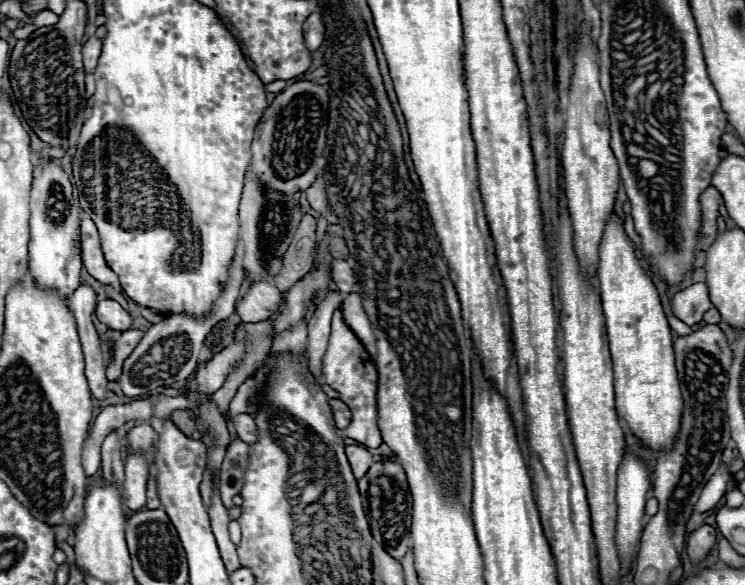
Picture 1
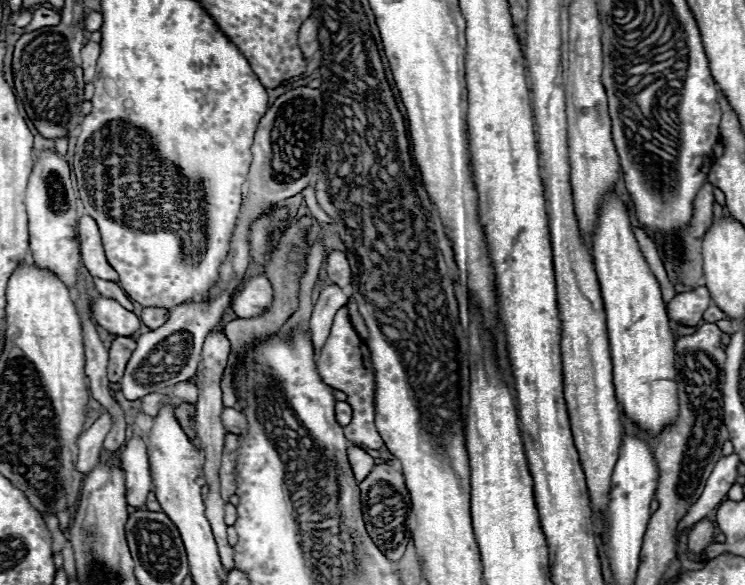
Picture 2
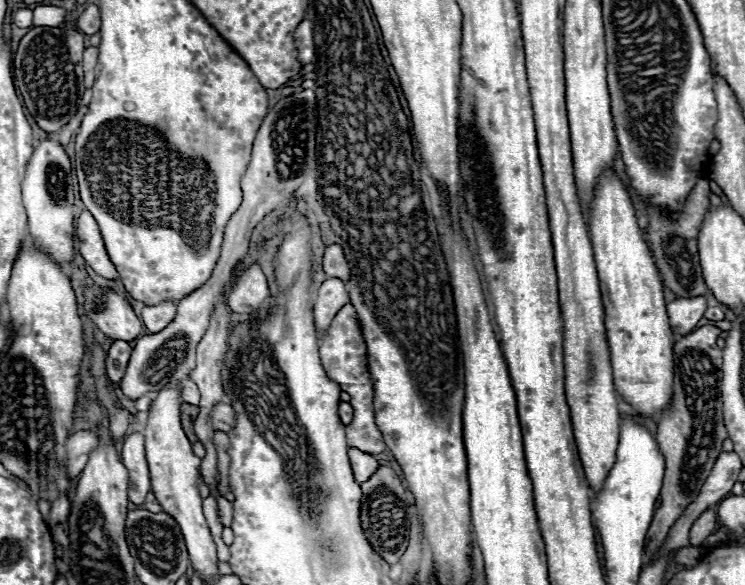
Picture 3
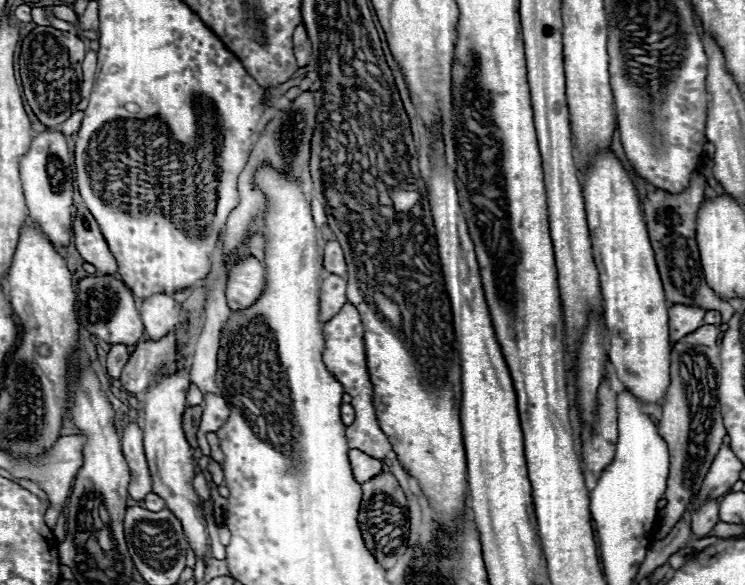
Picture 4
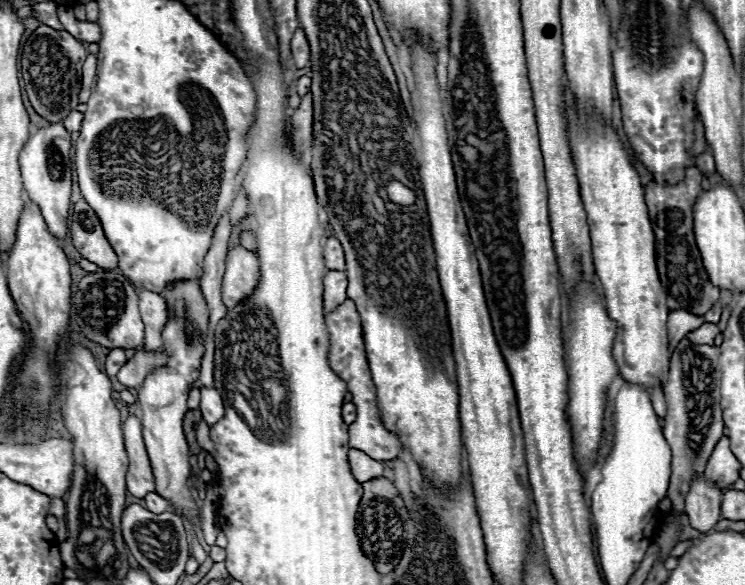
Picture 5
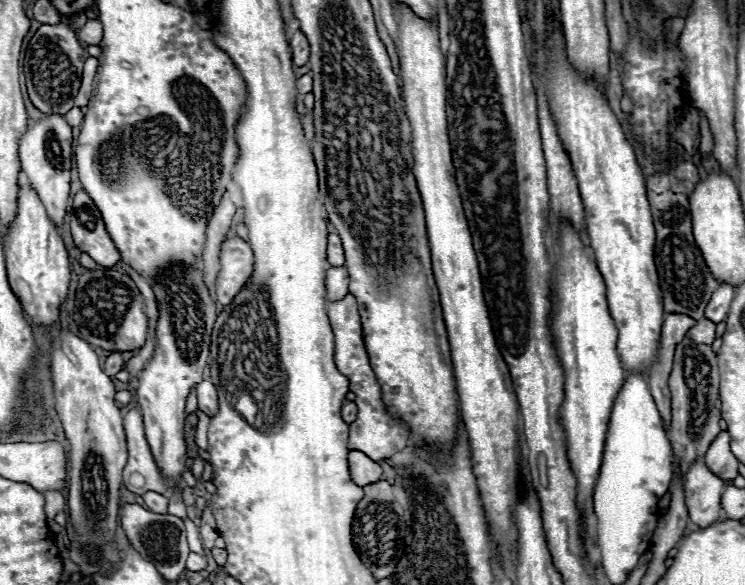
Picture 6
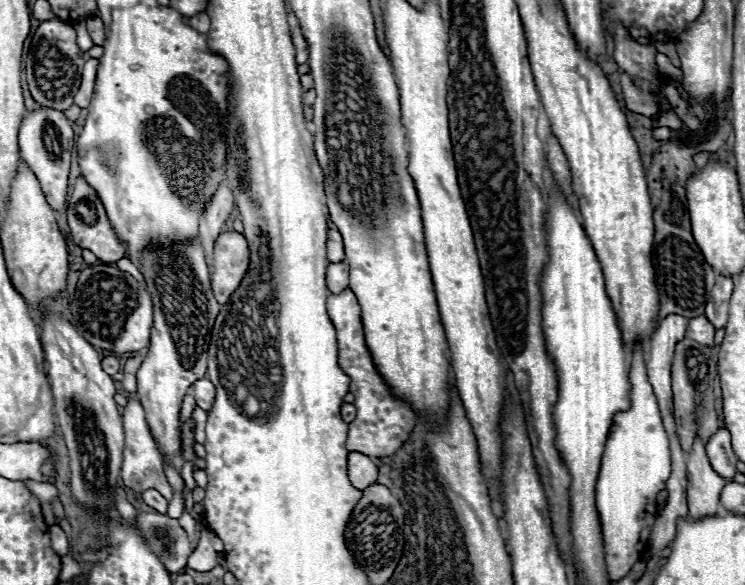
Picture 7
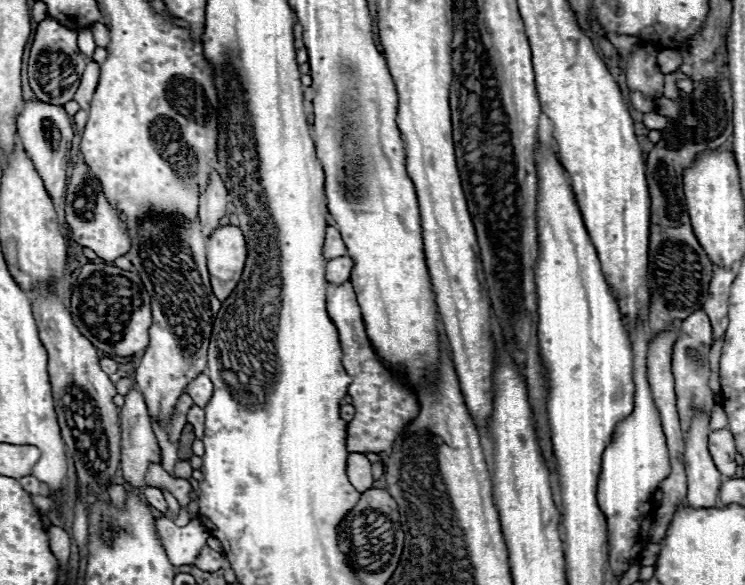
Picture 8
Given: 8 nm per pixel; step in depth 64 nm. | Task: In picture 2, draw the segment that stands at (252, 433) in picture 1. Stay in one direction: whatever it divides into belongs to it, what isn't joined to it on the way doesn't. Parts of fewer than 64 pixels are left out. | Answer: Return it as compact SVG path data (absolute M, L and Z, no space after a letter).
M222 408L220 420L222 420L222 426L224 426L228 432L232 432L232 434L244 432L246 418L244 418L236 408Z

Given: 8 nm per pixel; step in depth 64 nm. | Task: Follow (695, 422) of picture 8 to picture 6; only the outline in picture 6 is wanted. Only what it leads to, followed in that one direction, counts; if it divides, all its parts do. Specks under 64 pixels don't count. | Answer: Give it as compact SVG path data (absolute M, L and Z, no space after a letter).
M704 458L692 462L686 472L686 506L690 520L698 526L710 526L720 516L720 494L726 482L714 476Z

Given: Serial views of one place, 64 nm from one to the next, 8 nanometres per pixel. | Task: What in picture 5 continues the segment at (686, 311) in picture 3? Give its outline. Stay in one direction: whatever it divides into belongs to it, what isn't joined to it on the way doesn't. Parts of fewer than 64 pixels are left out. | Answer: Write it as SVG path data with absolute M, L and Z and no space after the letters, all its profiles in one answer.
M672 310L668 314L668 352L672 354L674 348L678 346L678 342L692 330L696 330L696 326L702 326L704 318L702 316L694 316L688 314L686 310Z

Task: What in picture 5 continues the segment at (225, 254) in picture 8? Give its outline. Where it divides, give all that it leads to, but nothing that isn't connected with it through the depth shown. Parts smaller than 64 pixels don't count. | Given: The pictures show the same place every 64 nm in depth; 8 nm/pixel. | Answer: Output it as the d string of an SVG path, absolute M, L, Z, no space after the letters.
M234 244L226 252L226 272L222 278L222 302L226 306L236 306L240 298L252 294L258 282L260 266L254 252L240 244Z

